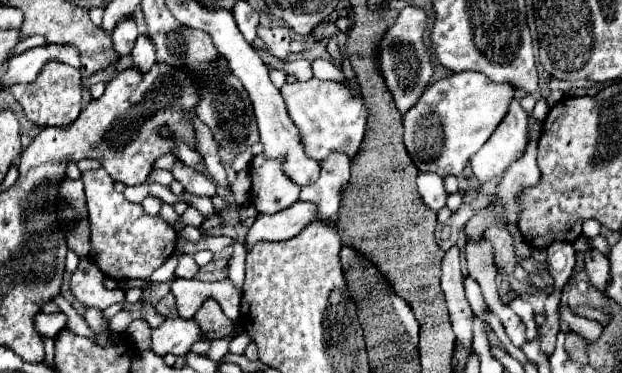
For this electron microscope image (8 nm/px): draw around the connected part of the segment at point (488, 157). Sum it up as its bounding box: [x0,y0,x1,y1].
[470,103,528,185]

